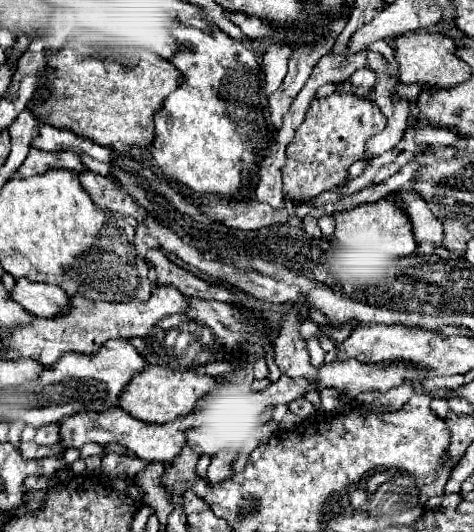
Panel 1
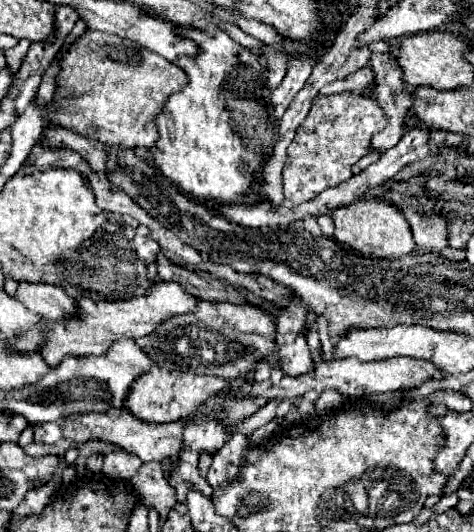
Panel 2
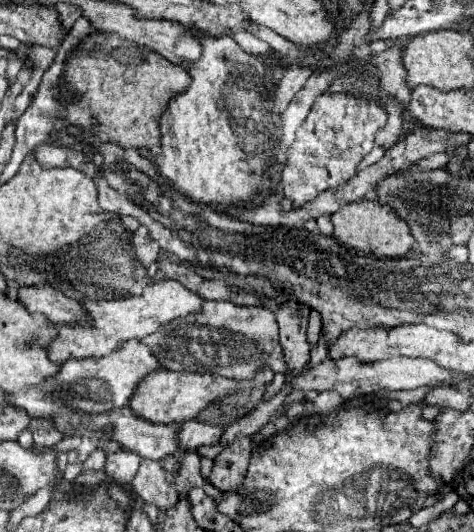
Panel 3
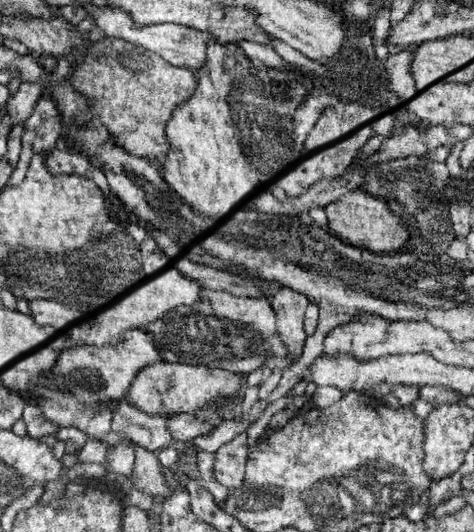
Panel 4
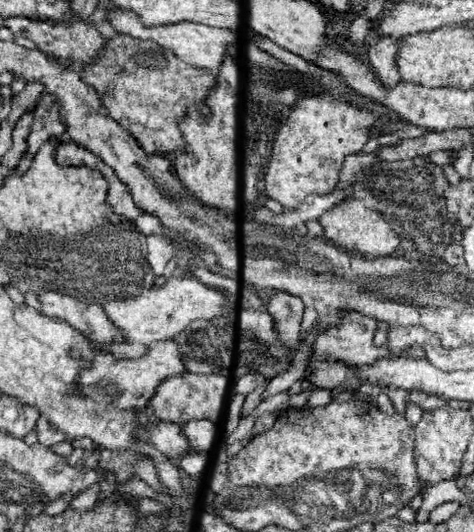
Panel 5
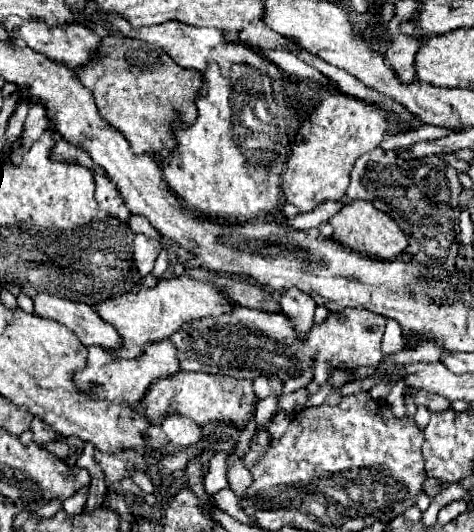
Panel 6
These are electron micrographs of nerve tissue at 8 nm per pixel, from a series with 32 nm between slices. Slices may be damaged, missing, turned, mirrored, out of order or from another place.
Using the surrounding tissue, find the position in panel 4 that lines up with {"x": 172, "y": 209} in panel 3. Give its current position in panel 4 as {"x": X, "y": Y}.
{"x": 179, "y": 220}

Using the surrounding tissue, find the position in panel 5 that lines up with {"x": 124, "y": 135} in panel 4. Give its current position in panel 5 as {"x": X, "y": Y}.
{"x": 132, "y": 130}

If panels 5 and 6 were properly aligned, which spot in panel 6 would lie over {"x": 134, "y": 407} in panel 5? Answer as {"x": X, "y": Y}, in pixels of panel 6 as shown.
{"x": 122, "y": 406}

